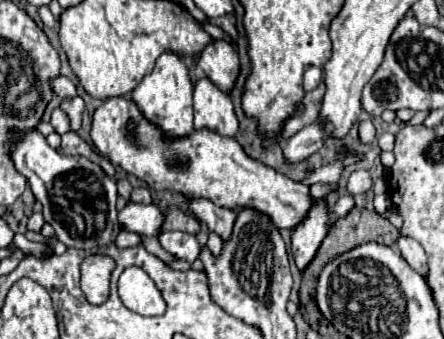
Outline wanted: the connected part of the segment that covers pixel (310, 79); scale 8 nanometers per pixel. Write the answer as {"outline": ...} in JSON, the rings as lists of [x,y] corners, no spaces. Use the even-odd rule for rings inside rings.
{"outline":[[[309,67],[309,69],[305,71],[305,79],[303,79],[303,89],[305,89],[305,91],[311,91],[311,89],[315,89],[315,87],[319,85],[321,77],[323,77],[323,71],[321,71],[319,67]]]}

